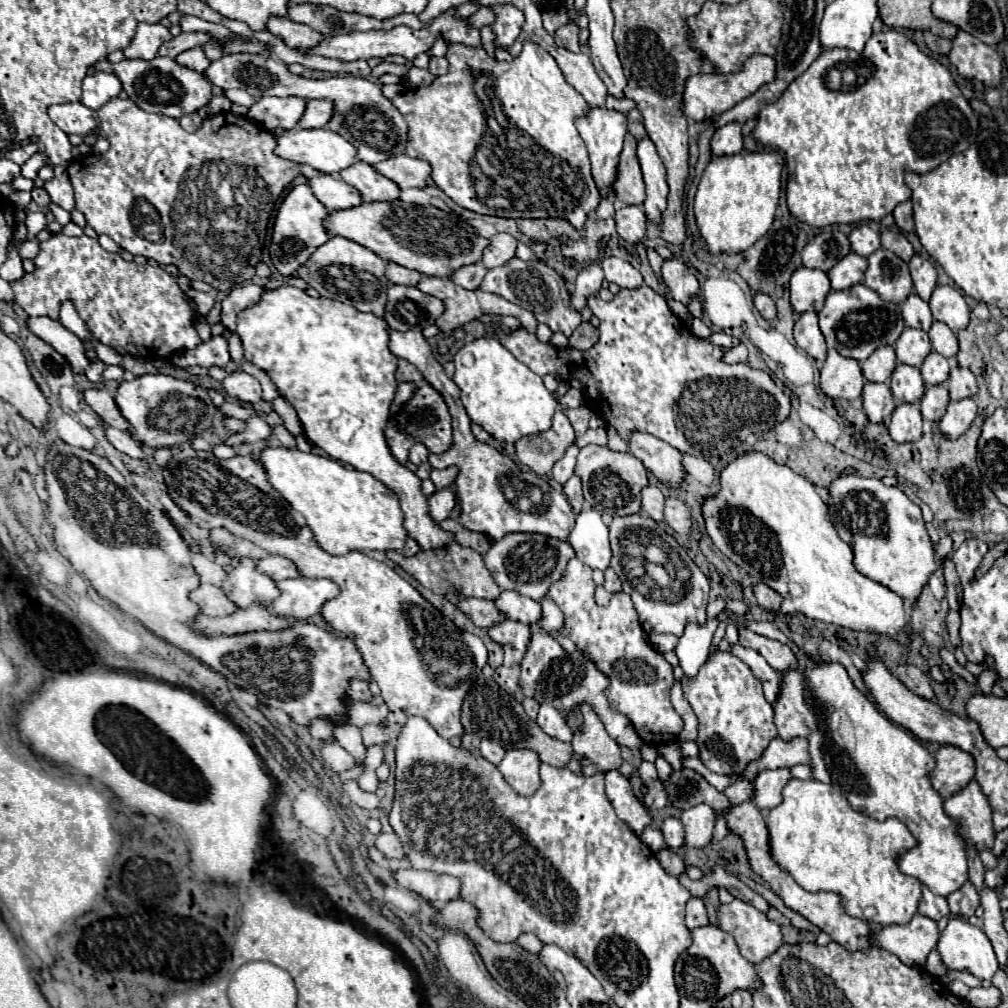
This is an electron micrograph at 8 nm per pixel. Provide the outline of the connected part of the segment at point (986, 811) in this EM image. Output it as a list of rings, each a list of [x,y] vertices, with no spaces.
[[[971,780],[961,792],[947,798],[945,812],[961,822],[961,836],[977,850],[993,846],[995,832],[991,822],[991,804],[983,790],[979,790],[979,782]]]

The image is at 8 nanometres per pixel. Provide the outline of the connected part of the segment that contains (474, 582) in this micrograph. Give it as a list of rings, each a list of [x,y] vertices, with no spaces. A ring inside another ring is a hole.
[[[451,544],[449,548],[439,550],[439,552],[419,552],[411,558],[405,558],[401,552],[391,552],[391,550],[385,554],[387,554],[387,558],[391,558],[407,574],[411,574],[415,580],[419,580],[425,588],[433,590],[435,594],[451,596],[453,592],[457,592],[467,598],[473,596],[473,598],[487,598],[487,600],[495,600],[501,594],[501,588],[491,578],[491,572],[487,570],[483,556],[461,544]]]

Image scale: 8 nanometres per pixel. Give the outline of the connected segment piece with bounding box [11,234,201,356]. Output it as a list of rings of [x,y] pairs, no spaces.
[[[53,234],[49,240],[39,242],[39,248],[33,260],[35,272],[11,284],[15,302],[29,316],[53,318],[53,306],[69,298],[75,302],[79,316],[87,322],[93,336],[121,354],[143,356],[143,350],[159,352],[159,346],[177,352],[193,350],[201,344],[193,326],[195,312],[191,302],[175,278],[161,266],[127,262],[119,254],[103,250],[95,238],[87,236],[67,238],[65,234]]]

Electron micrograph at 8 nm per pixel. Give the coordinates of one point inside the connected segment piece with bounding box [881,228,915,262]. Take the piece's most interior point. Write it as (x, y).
(895, 241)

